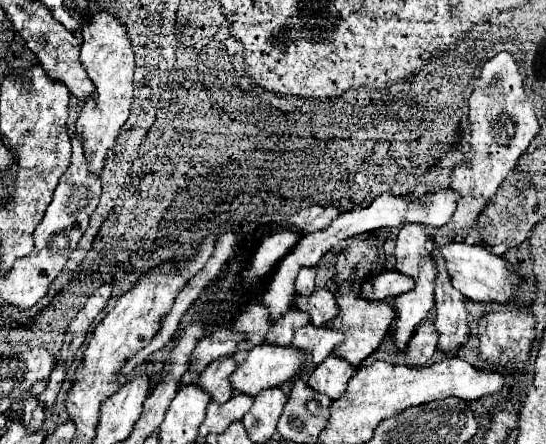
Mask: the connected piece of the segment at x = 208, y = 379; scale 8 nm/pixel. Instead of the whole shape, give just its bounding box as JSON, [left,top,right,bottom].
[197,357,237,403]

